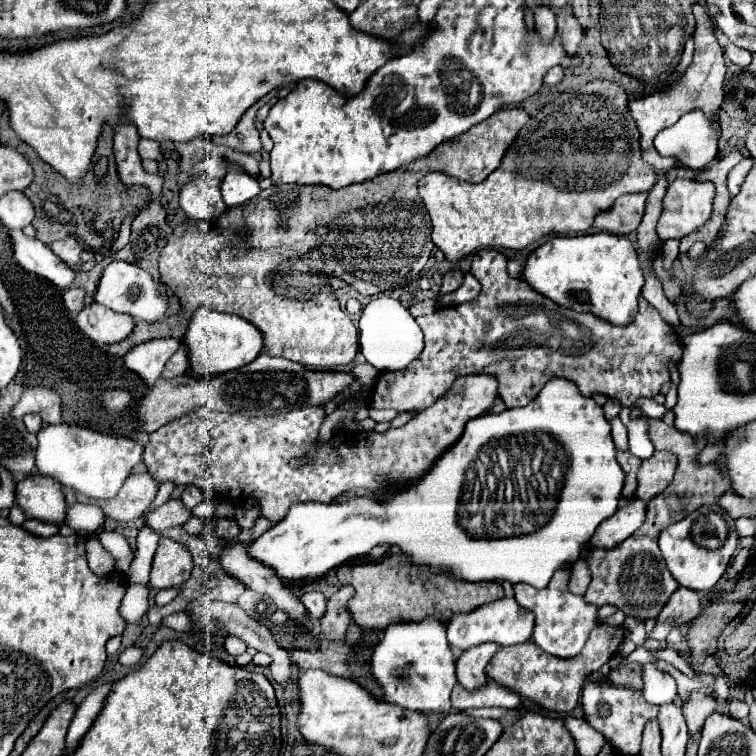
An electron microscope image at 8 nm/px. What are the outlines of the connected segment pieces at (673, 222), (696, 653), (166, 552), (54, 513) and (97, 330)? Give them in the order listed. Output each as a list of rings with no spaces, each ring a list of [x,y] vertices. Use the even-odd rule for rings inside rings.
[[[676,178],[662,200],[662,216],[656,228],[660,240],[684,238],[700,228],[712,214],[712,200],[712,182]]]
[[[722,602],[722,604],[710,604],[704,612],[698,614],[698,618],[690,624],[686,642],[692,650],[694,662],[704,662],[708,656],[712,656],[718,648],[718,638],[724,630],[724,626],[738,614],[732,612],[730,606],[742,608],[742,602]]]
[[[160,538],[152,560],[150,586],[156,590],[180,588],[192,572],[192,556],[184,546],[170,538]]]
[[[32,474],[18,482],[16,502],[24,510],[26,518],[44,520],[50,524],[62,524],[66,512],[66,500],[62,484],[54,478]]]
[[[92,302],[80,310],[76,316],[76,326],[96,344],[114,344],[132,332],[134,322],[128,314],[120,314]]]

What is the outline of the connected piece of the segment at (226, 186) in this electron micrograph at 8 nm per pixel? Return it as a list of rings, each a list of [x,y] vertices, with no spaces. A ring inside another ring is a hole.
[[[232,164],[228,168],[228,174],[222,180],[222,198],[226,206],[244,204],[250,198],[254,198],[258,192],[260,192],[258,180],[246,174],[244,168],[240,168],[238,164]]]

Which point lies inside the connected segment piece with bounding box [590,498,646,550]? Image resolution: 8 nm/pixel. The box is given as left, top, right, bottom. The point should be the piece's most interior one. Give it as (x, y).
(629, 518)

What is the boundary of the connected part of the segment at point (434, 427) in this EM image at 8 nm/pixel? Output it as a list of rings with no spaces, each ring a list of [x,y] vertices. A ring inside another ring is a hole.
[[[472,374],[472,376],[460,376],[452,390],[440,402],[430,406],[424,412],[414,414],[414,418],[400,426],[390,428],[386,432],[338,432],[328,442],[320,442],[320,426],[326,418],[324,410],[320,406],[300,408],[284,414],[272,414],[272,416],[256,416],[256,418],[244,418],[240,414],[228,414],[228,412],[210,412],[208,408],[196,408],[194,412],[180,416],[160,430],[150,434],[150,440],[144,448],[142,460],[148,466],[148,474],[162,484],[162,482],[174,482],[176,486],[198,486],[206,500],[224,498],[238,502],[238,496],[242,500],[254,498],[260,502],[260,512],[270,522],[280,522],[288,508],[296,502],[332,502],[340,494],[352,490],[352,488],[364,488],[366,492],[380,494],[382,484],[376,480],[376,476],[386,476],[388,484],[392,484],[394,490],[412,484],[410,480],[420,480],[424,474],[428,474],[436,460],[452,448],[462,432],[468,420],[482,416],[494,402],[496,402],[498,390],[496,380],[488,374]],[[292,460],[304,460],[300,468],[292,468]]]

